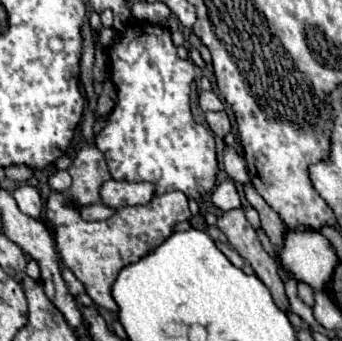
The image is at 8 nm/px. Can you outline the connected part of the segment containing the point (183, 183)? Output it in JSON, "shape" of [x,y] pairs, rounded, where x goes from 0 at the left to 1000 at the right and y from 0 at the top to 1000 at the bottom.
{"shape":[[[415,67],[415,91],[398,85],[380,109],[351,109],[316,144],[327,191],[327,243],[339,249],[345,284],[333,326],[310,372],[281,402],[281,431],[304,449],[316,496],[333,525],[363,531],[439,531],[456,543],[456,566],[532,560],[556,584],[620,560],[637,507],[632,437],[620,390],[573,361],[556,331],[556,243],[567,232],[567,185],[526,173],[497,114],[497,91],[468,73]]]}

